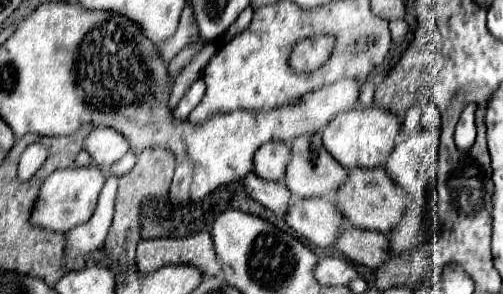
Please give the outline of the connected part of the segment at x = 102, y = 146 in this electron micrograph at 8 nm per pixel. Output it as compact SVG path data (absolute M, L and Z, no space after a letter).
M94 128L94 132L84 140L84 150L90 154L92 164L102 170L108 170L118 162L128 148L128 142L124 142L124 138L112 128Z

